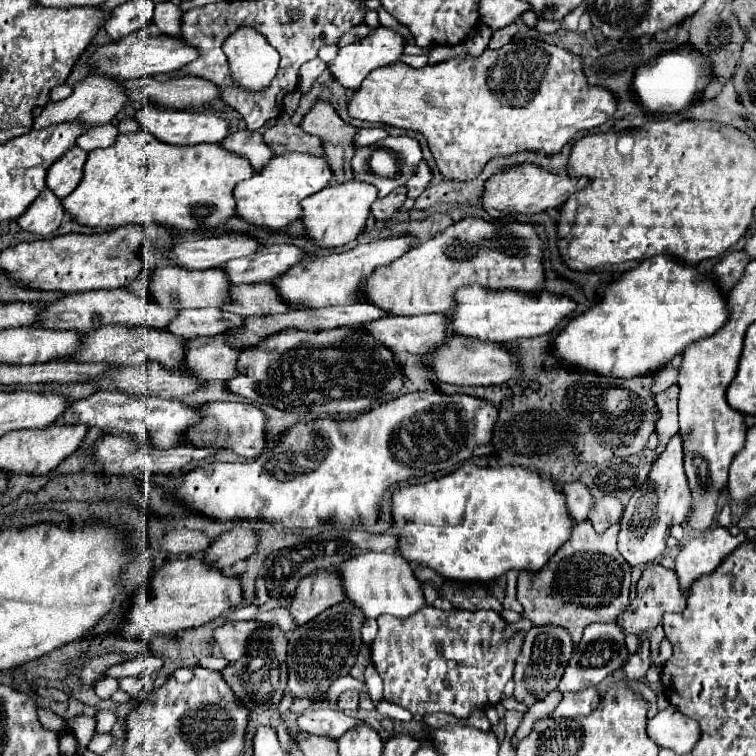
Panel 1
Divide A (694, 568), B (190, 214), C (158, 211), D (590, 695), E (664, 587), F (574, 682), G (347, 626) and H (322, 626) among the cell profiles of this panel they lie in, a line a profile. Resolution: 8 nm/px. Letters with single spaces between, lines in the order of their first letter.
A
B C
D
E
F
G H

